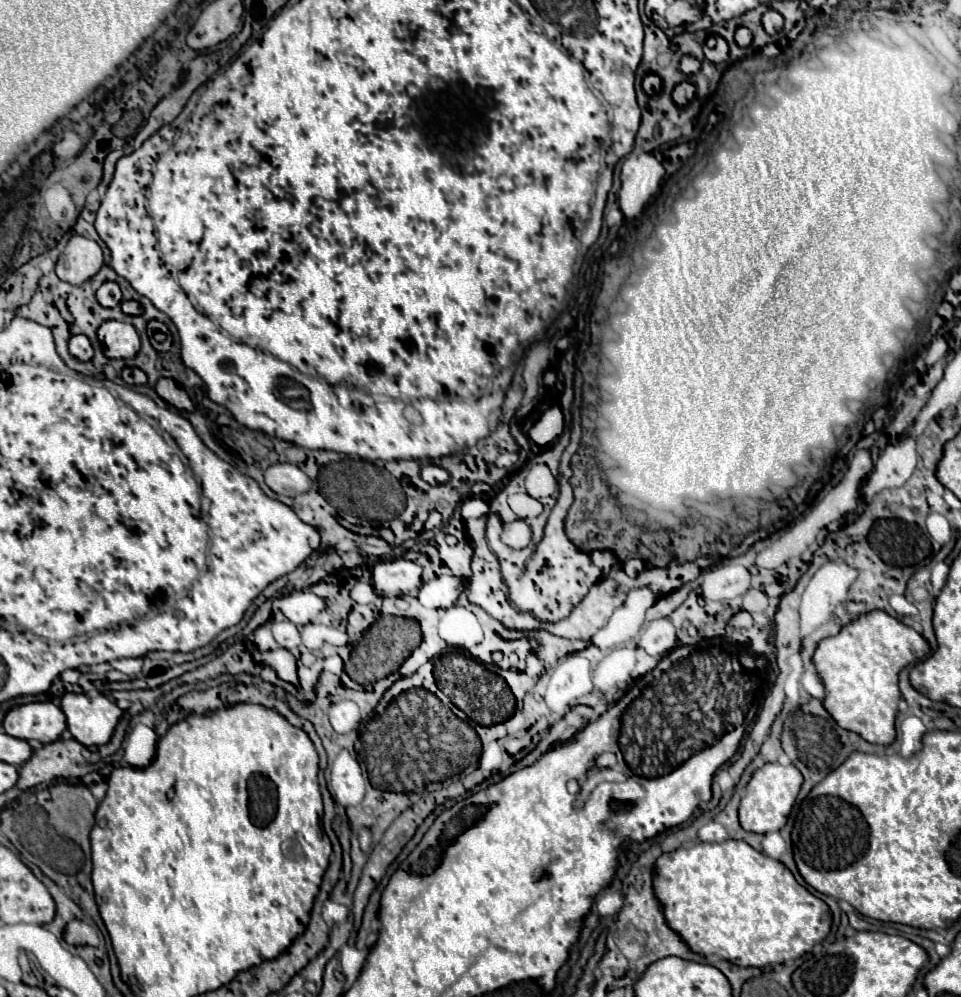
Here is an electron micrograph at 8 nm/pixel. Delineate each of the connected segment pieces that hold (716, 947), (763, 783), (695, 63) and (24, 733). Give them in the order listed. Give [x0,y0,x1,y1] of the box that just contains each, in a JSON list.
[[652,839,832,967],[738,763,802,833],[680,55,701,75],[4,701,66,743]]

